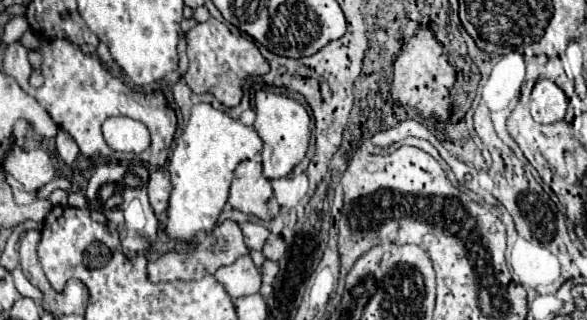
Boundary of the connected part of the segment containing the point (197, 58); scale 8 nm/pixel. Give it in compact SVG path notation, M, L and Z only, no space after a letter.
M209 19L205 23L197 23L187 33L187 85L197 93L211 91L219 103L225 107L235 107L243 97L243 83L249 77L261 77L269 73L269 63L259 53L253 39L247 35L235 35L231 29L217 19Z

